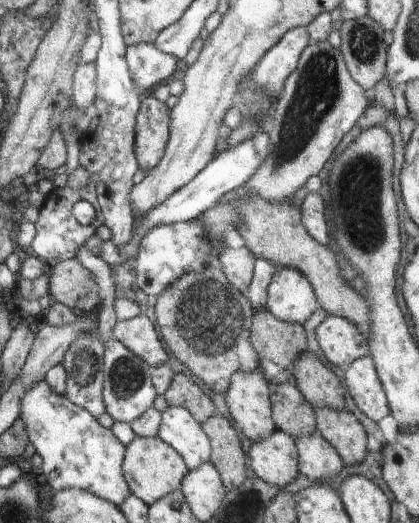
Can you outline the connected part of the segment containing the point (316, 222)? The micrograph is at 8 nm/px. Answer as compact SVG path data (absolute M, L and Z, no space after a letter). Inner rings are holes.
M309 191L300 205L300 212L302 212L302 222L306 232L324 246L328 246L332 239L331 230L328 227L328 222L324 216L326 210L326 201L320 193Z

